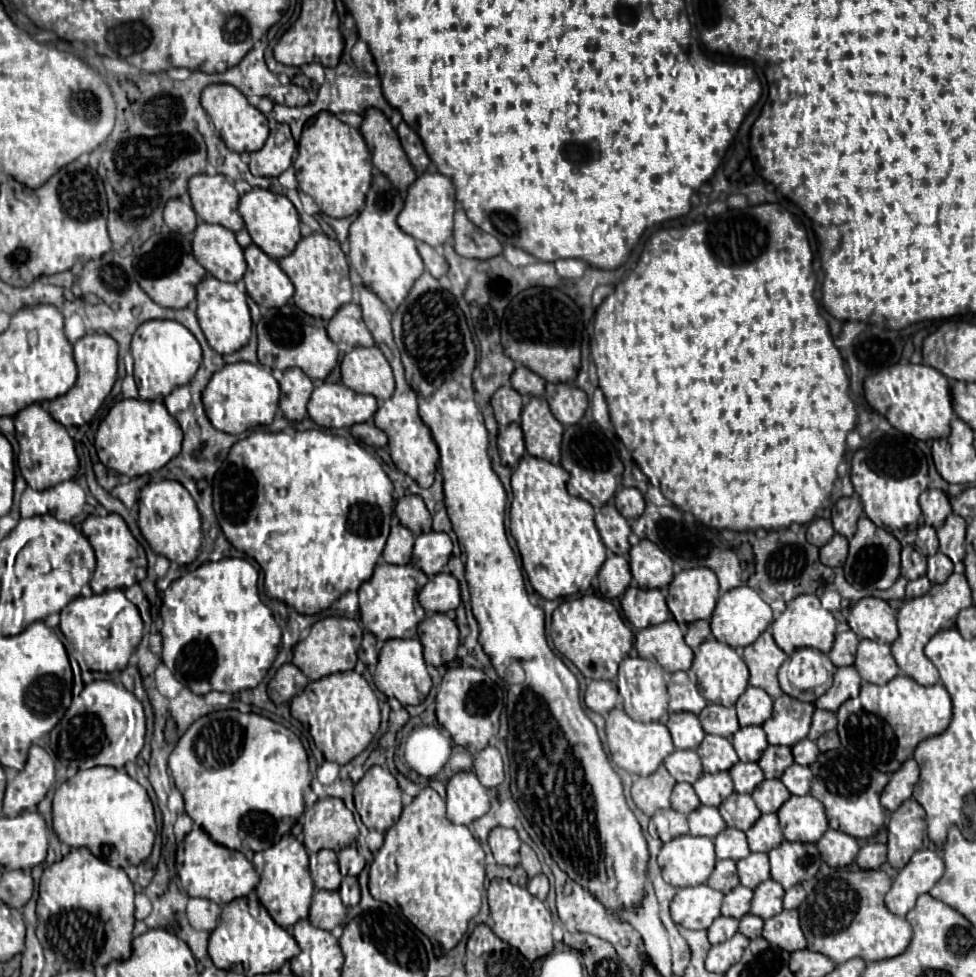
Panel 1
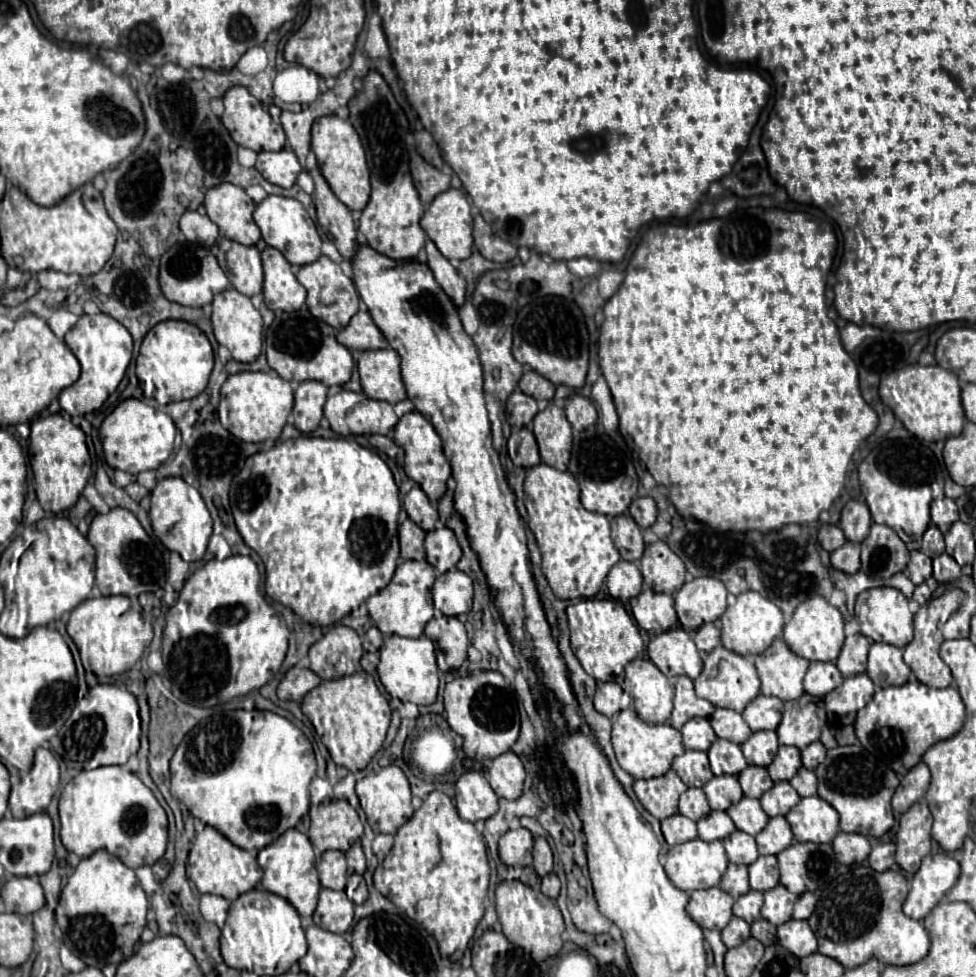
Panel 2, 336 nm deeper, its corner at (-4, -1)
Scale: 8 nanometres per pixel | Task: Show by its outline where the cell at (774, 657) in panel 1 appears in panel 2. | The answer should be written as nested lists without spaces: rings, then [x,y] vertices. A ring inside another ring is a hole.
[[[774,639],[774,643],[766,651],[756,655],[756,669],[762,681],[760,691],[764,695],[774,695],[782,701],[802,697],[802,679],[808,665],[810,663],[800,655],[792,653],[782,639]]]

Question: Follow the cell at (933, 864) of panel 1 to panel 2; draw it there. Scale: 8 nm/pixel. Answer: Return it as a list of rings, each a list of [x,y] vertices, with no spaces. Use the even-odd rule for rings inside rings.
[[[948,853],[924,857],[902,905],[904,913],[918,921],[924,919],[944,899],[944,893],[958,881],[958,873],[960,865]]]

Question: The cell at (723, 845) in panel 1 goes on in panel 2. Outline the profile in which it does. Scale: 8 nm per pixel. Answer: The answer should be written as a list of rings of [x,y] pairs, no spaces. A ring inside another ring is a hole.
[[[734,831],[724,839],[724,849],[730,863],[736,865],[750,865],[758,859],[756,841],[752,835],[746,835],[744,831]]]

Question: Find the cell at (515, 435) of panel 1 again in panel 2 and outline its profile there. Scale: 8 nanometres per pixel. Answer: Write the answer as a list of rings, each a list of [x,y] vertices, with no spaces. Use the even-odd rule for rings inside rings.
[[[522,427],[508,439],[508,455],[516,467],[534,467],[540,463],[538,447],[534,433],[528,427]]]

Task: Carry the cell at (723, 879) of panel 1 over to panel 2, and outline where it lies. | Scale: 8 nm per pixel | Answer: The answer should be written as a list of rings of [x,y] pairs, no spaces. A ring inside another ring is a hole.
[[[728,865],[726,873],[722,875],[722,883],[720,887],[730,893],[734,899],[738,899],[740,895],[748,893],[750,891],[750,885],[748,885],[748,869],[746,865]]]

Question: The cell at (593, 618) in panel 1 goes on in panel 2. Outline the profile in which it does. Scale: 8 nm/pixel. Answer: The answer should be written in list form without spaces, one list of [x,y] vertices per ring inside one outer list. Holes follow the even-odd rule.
[[[588,598],[570,605],[566,609],[568,627],[570,627],[570,647],[584,671],[598,681],[624,681],[624,665],[638,657],[644,643],[634,619],[626,609],[611,598]]]

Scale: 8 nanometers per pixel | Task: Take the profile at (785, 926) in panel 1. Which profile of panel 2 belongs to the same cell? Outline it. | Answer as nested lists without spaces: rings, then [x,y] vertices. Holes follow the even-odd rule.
[[[790,919],[778,927],[776,943],[788,949],[796,957],[806,957],[816,951],[816,937],[808,927],[808,921]]]

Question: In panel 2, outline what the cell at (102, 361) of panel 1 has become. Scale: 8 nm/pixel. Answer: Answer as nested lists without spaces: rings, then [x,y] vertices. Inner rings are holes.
[[[96,313],[80,317],[80,321],[66,333],[66,345],[80,361],[82,375],[74,385],[66,387],[60,393],[58,401],[62,411],[66,411],[68,415],[86,415],[100,409],[102,403],[116,391],[118,383],[122,381],[132,359],[132,337],[116,319],[106,313]]]

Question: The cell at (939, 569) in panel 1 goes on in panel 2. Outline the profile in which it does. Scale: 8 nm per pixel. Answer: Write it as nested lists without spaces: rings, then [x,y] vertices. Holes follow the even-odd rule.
[[[948,553],[934,557],[934,579],[938,583],[954,583],[960,575],[960,565]]]

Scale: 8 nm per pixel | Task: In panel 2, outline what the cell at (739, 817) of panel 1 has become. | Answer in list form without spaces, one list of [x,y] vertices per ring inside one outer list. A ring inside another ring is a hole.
[[[742,797],[726,813],[734,821],[736,829],[740,829],[744,833],[750,833],[750,835],[760,833],[768,823],[768,815],[762,811],[760,801],[758,799],[750,799],[750,797]]]

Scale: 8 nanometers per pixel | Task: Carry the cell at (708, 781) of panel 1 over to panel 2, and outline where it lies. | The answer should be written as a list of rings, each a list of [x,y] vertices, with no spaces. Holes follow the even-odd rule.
[[[736,775],[712,777],[710,781],[704,783],[702,791],[706,793],[710,809],[722,809],[724,811],[742,799],[742,789],[740,789]]]

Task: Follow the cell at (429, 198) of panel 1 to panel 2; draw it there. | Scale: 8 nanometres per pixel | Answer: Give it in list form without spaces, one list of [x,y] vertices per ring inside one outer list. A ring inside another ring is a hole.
[[[448,189],[434,197],[434,201],[426,207],[422,219],[422,229],[426,235],[436,243],[438,251],[446,259],[462,261],[468,259],[472,253],[472,215],[470,215],[470,203],[462,189]]]

